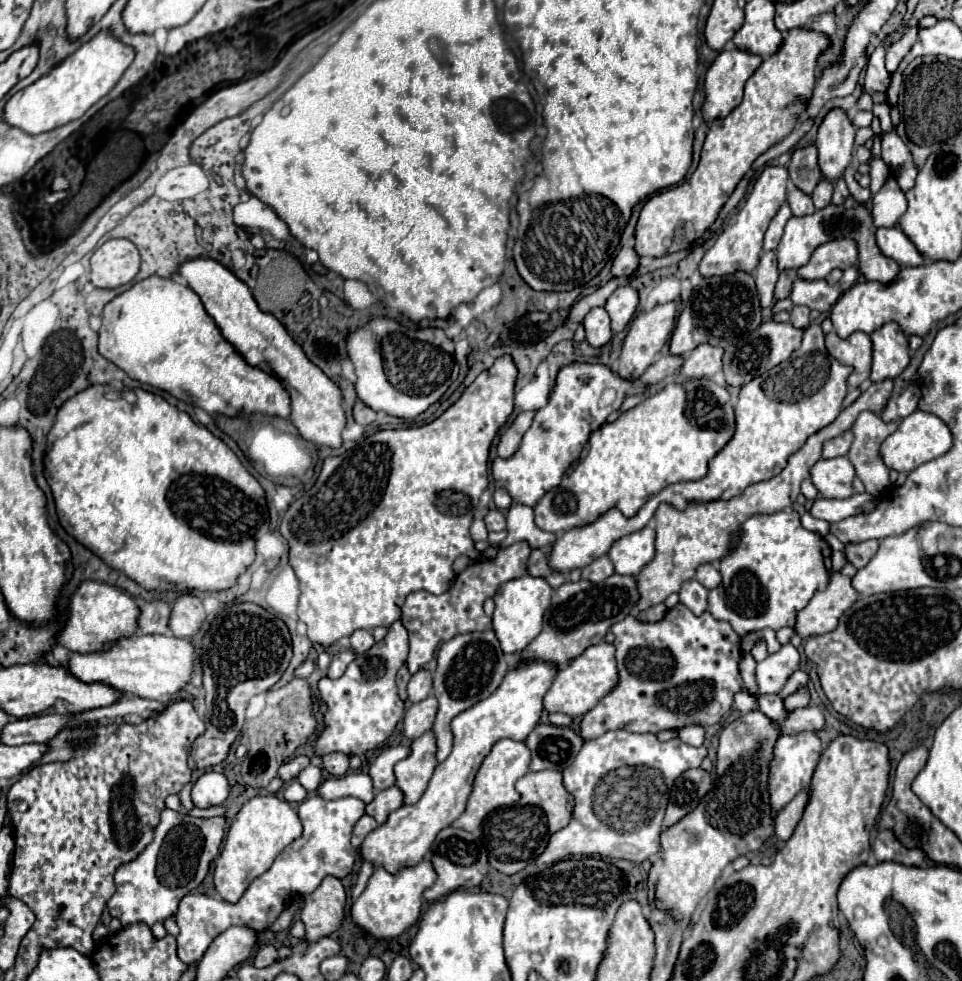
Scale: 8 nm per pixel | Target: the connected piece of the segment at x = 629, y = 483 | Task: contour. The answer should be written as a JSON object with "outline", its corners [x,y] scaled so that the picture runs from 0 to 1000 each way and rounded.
{"outline":[[[738,385],[719,389],[719,400],[707,391],[694,391],[686,402],[672,406],[667,412],[653,420],[647,420],[636,432],[628,432],[613,442],[609,467],[605,467],[595,483],[584,487],[584,493],[557,514],[557,536],[568,542],[586,542],[599,536],[611,536],[634,518],[642,518],[651,528],[663,524],[663,520],[696,493],[728,489],[736,483],[736,471],[759,451],[763,442],[763,416],[759,414],[759,402],[755,396],[742,391]]]}

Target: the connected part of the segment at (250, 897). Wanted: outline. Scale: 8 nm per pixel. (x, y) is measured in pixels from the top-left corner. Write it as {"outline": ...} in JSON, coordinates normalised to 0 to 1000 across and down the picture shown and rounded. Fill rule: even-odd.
{"outline":[[[324,809],[314,815],[314,820],[310,822],[310,832],[316,842],[314,852],[293,866],[281,887],[266,895],[245,922],[237,922],[212,911],[195,911],[187,917],[187,926],[183,932],[183,940],[187,946],[187,952],[183,954],[185,977],[191,983],[206,981],[220,958],[239,944],[260,944],[266,950],[274,950],[285,942],[291,930],[306,915],[324,911],[339,893],[347,893],[353,897],[362,893],[370,879],[370,866],[364,860],[364,852],[368,840],[378,832],[378,824],[380,820],[366,811],[337,815],[331,809]]]}

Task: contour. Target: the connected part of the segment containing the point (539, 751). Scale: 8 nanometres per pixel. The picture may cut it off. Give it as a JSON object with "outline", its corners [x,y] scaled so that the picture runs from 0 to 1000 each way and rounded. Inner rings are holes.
{"outline":[[[559,738],[547,752],[547,758],[553,767],[551,785],[586,787],[597,777],[607,754],[595,742]]]}

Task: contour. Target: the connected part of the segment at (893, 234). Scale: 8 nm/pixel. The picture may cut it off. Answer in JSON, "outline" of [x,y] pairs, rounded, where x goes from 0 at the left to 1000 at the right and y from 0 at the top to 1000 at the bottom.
{"outline":[[[913,232],[911,234],[911,251],[913,255],[931,265],[936,271],[958,271],[960,263],[952,255],[952,251],[942,243],[936,232]]]}

